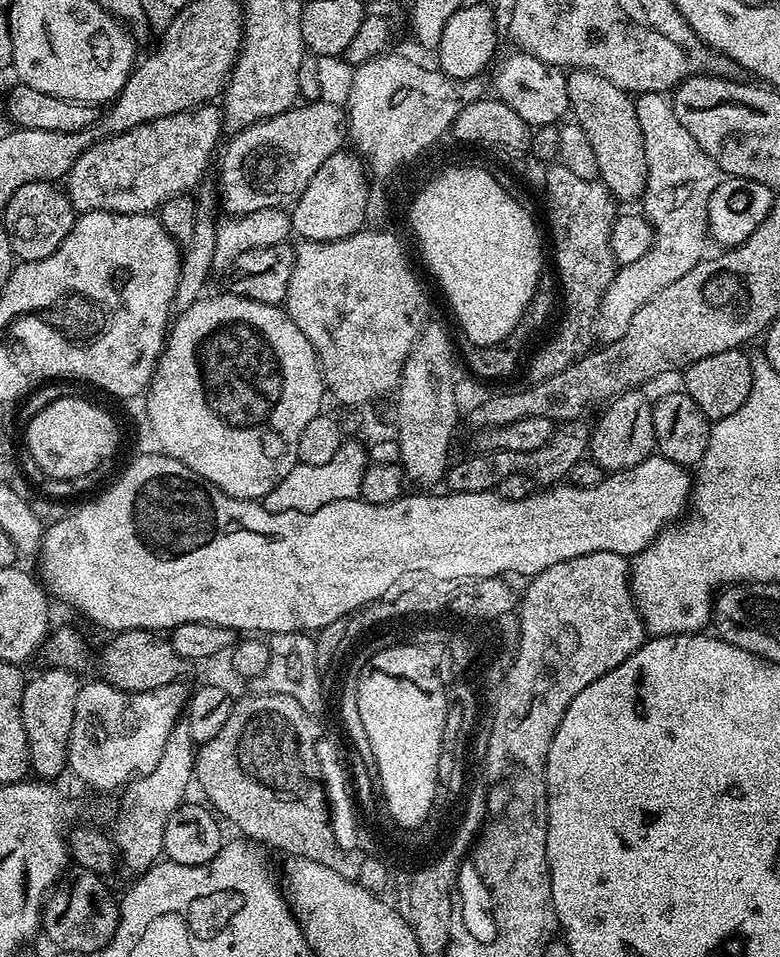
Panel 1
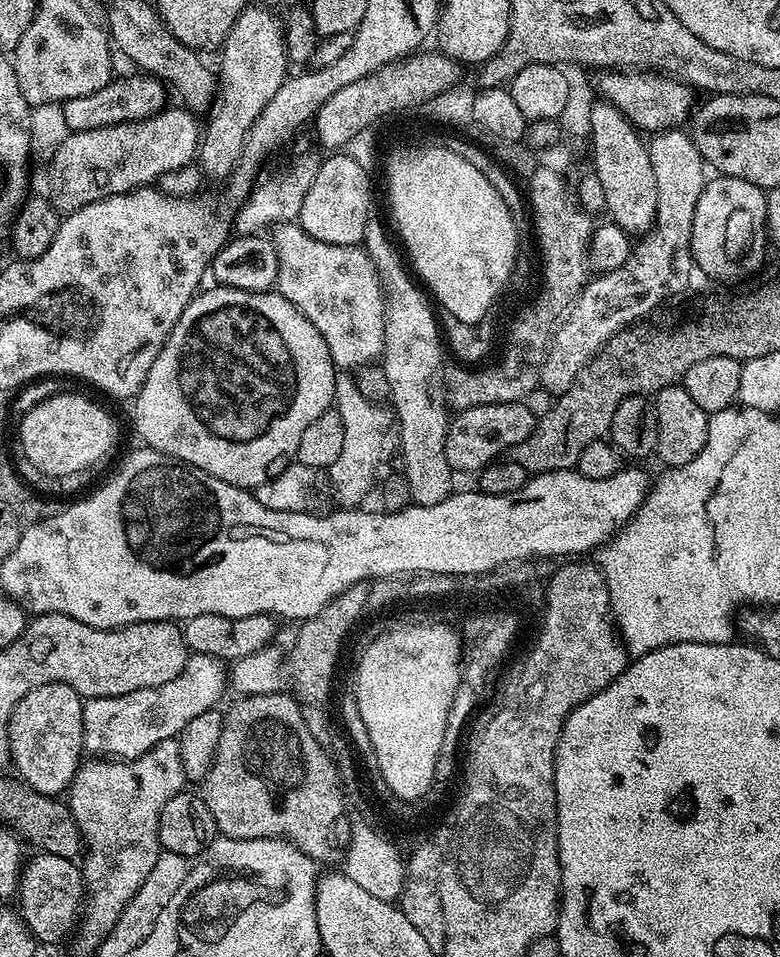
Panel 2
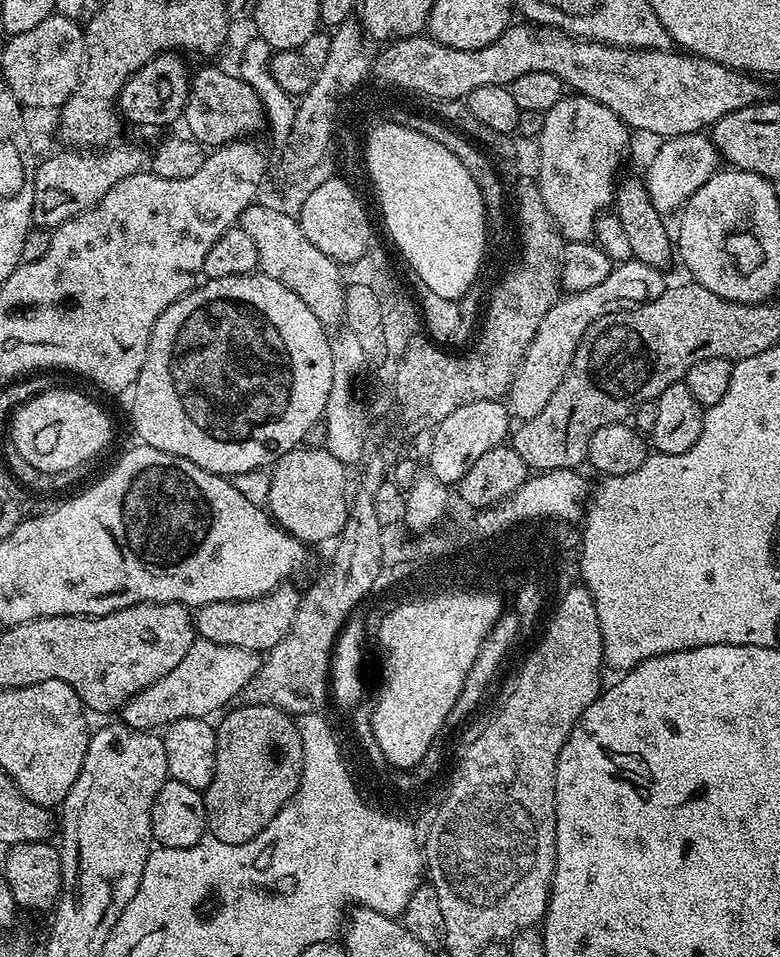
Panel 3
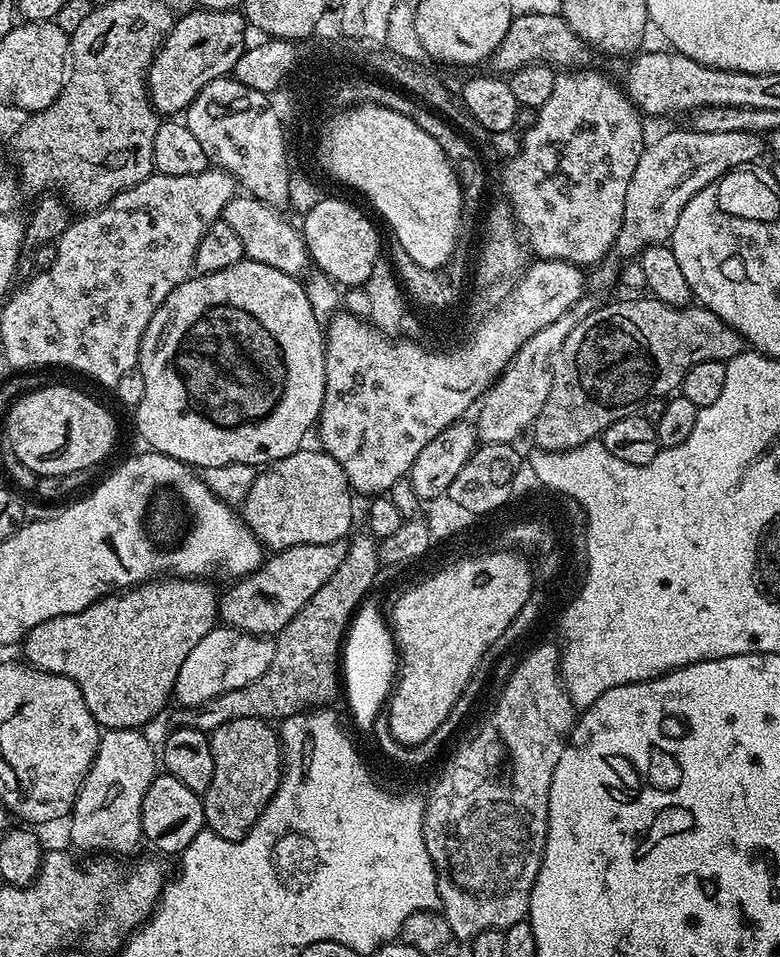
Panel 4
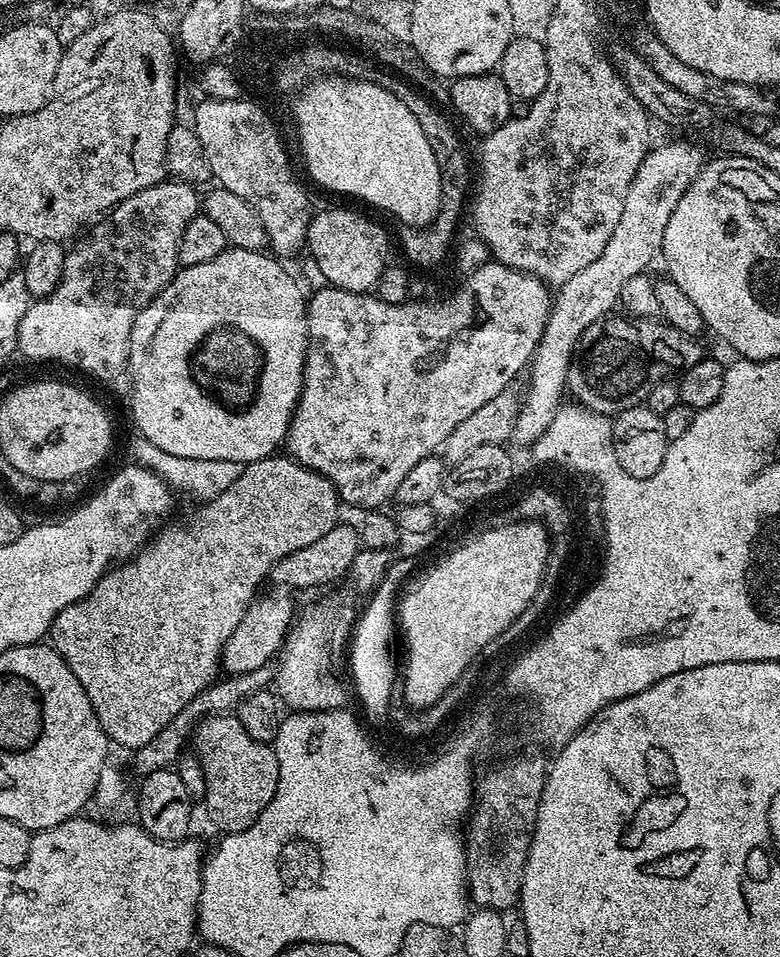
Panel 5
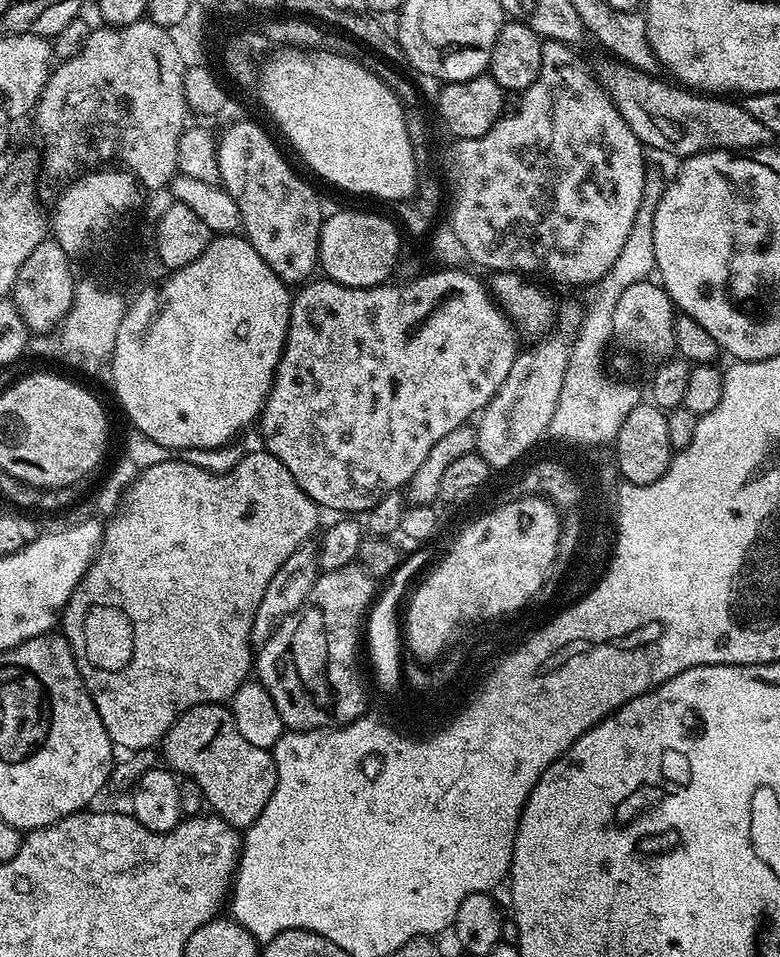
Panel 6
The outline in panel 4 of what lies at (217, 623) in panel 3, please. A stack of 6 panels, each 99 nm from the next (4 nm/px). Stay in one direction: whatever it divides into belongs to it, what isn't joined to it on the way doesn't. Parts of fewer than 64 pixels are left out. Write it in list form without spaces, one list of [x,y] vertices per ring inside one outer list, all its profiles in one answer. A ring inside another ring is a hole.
[[[335,540],[290,546],[280,552],[272,552],[250,575],[239,577],[233,588],[222,592],[218,600],[219,619],[239,632],[275,637],[292,621],[294,614],[298,614],[298,610],[302,610],[302,606],[306,606],[306,602],[310,602],[322,586],[326,586],[330,574],[342,566],[347,549],[344,540]]]

